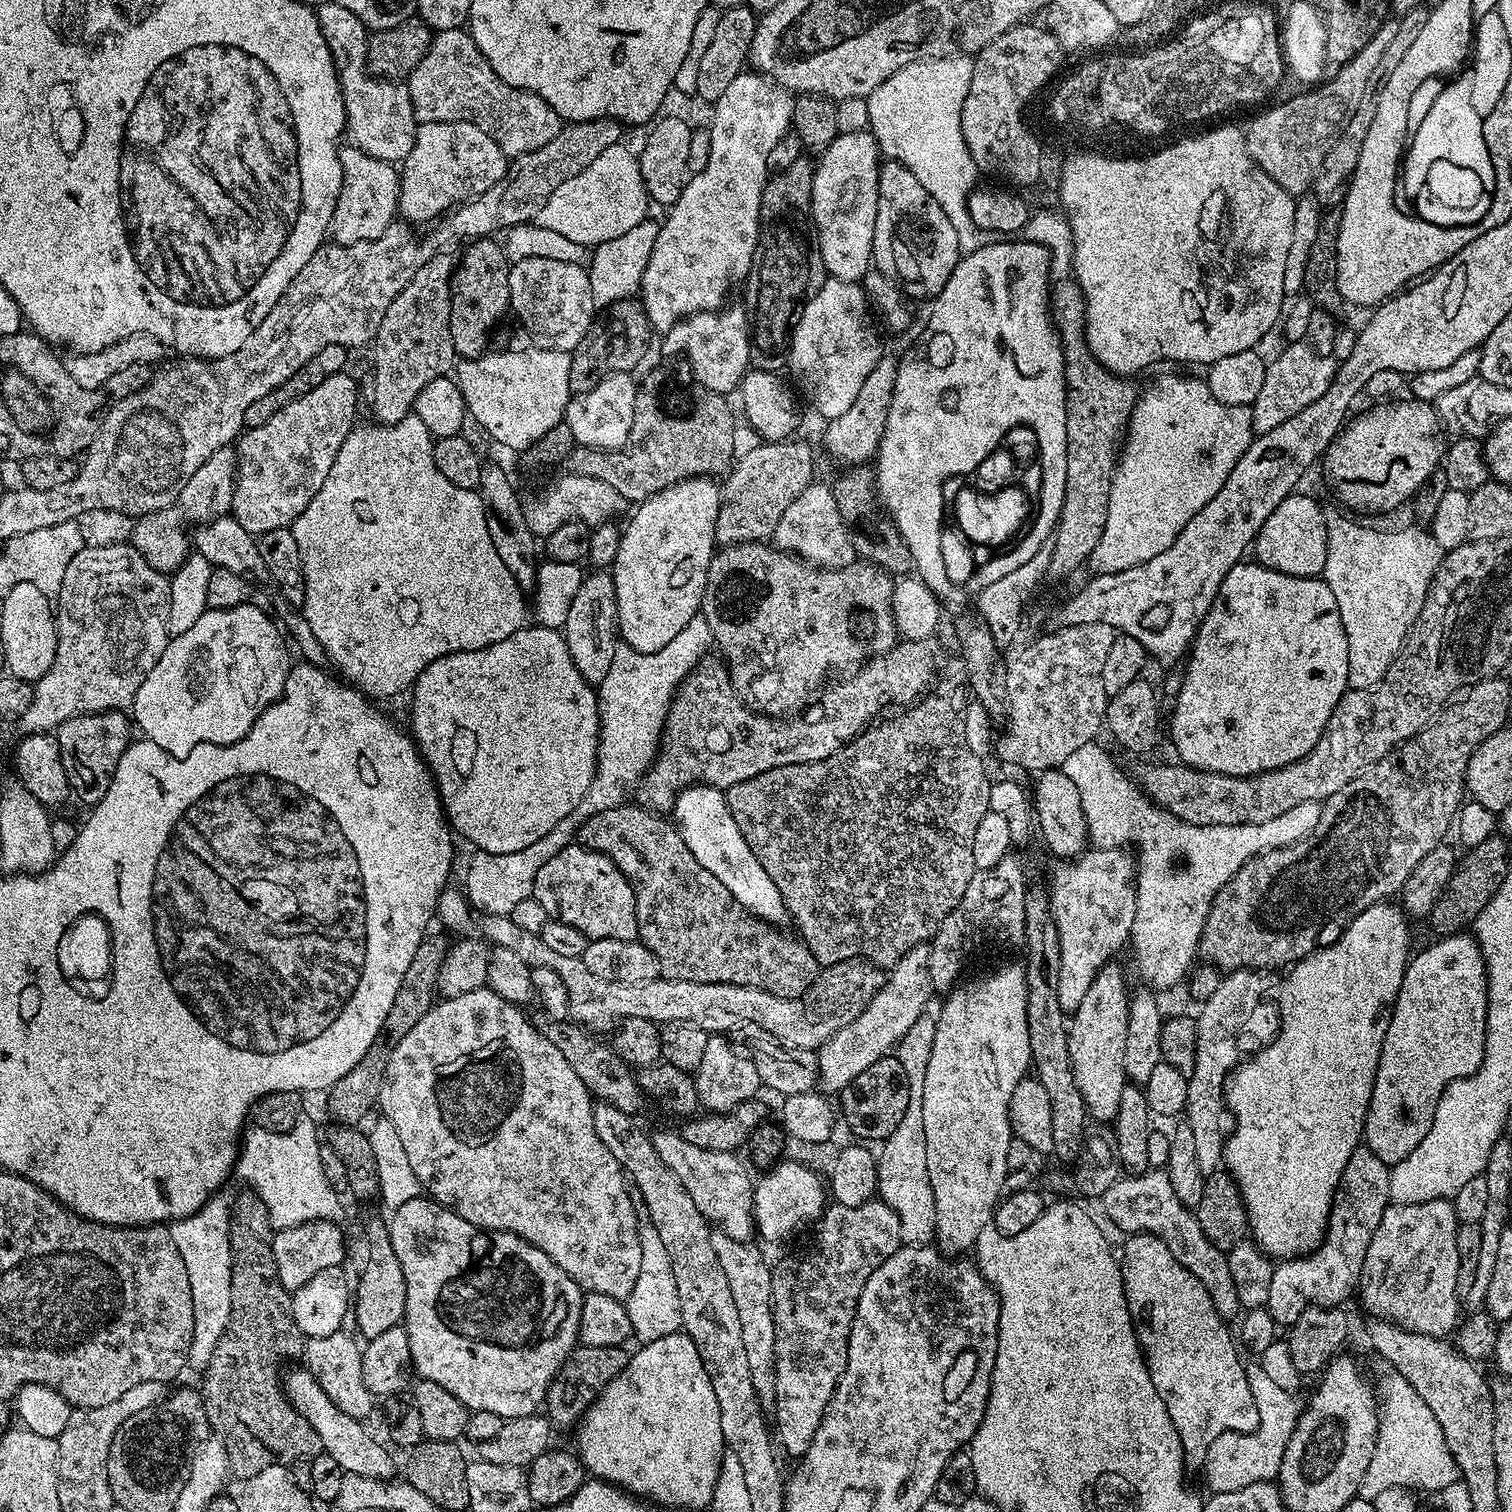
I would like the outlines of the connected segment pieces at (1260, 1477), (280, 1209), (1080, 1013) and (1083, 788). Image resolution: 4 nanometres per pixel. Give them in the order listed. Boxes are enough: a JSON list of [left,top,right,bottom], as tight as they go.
[[1202,1363,1302,1492],[234,1118,341,1229],[1067,962,1130,1121],[1062,742,1320,989]]

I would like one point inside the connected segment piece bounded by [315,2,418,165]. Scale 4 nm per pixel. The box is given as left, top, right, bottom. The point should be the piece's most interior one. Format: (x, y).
(380, 119)

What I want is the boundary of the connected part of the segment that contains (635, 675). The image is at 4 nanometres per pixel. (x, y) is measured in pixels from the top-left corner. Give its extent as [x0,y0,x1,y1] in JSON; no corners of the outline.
[462,614,713,916]

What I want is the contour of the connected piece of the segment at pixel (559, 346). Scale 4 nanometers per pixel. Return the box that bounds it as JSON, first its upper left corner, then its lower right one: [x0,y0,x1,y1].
[508,258,598,353]

